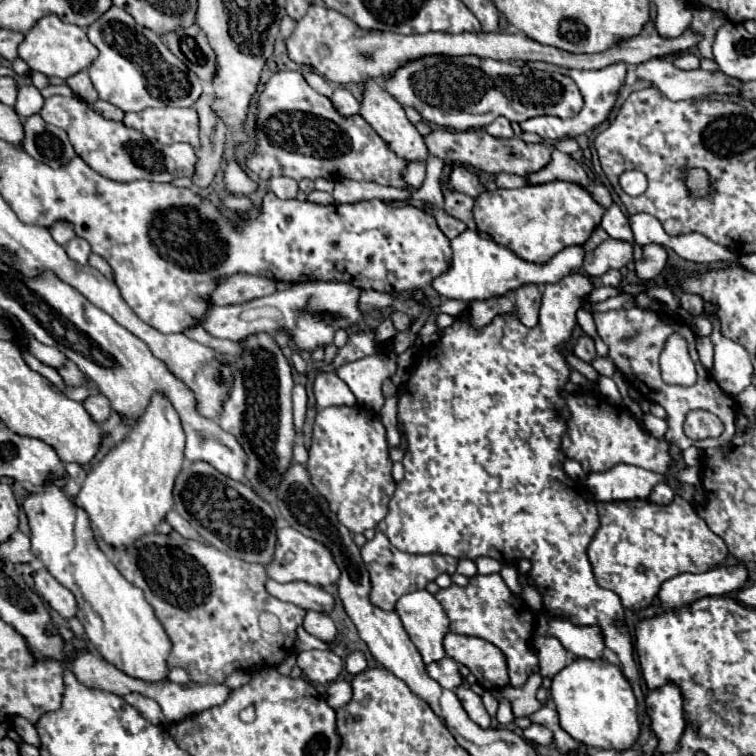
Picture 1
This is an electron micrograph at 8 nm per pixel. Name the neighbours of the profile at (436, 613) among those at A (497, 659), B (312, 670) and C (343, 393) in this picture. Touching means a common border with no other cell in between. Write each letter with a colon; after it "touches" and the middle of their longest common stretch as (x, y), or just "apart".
A: touches (442, 643)
B: apart
C: apart

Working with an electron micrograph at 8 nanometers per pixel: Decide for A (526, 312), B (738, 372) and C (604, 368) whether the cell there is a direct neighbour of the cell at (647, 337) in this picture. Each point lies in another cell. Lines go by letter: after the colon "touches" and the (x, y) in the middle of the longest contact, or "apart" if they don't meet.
A: apart
B: touches (719, 386)
C: touches (612, 362)

